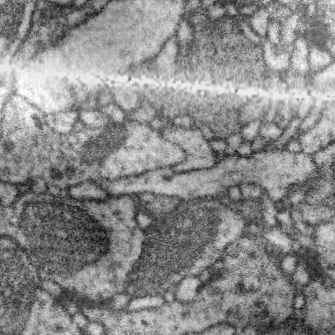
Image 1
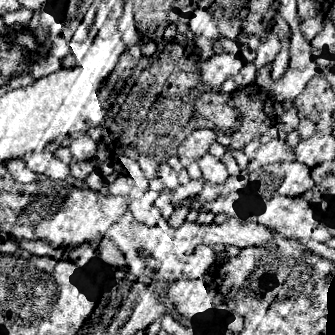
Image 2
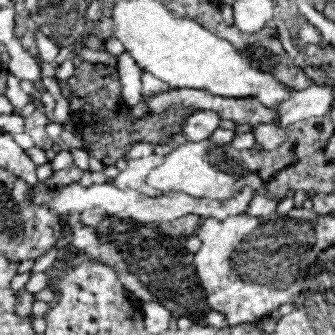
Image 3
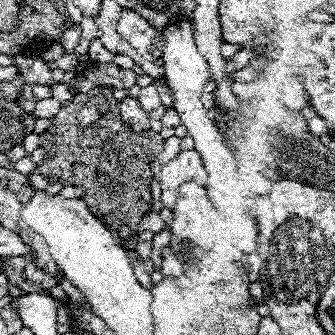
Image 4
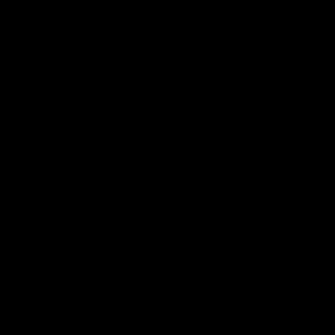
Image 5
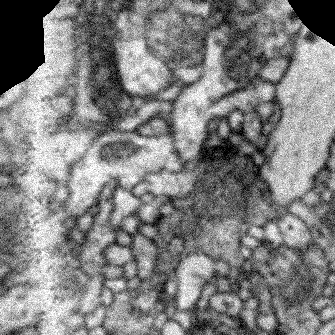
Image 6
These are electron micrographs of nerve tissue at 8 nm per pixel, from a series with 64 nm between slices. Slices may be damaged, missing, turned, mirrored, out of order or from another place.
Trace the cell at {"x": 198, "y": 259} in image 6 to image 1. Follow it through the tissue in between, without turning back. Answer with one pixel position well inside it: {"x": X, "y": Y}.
{"x": 259, "y": 22}

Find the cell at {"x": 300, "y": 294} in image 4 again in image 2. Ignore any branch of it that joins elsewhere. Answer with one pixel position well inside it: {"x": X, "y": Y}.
{"x": 40, "y": 303}

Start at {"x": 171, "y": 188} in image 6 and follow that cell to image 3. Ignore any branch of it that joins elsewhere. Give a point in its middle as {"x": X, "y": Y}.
{"x": 133, "y": 177}

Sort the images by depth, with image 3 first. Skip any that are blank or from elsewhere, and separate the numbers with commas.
3, 1, 4, 2, 6

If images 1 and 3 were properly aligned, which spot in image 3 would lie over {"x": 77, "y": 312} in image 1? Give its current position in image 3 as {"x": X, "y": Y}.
{"x": 266, "y": 333}

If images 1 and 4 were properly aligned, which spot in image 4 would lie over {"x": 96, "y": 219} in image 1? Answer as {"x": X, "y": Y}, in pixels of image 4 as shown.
{"x": 271, "y": 230}

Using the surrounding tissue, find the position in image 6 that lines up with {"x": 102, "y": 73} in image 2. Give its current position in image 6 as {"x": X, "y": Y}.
{"x": 264, "y": 195}

